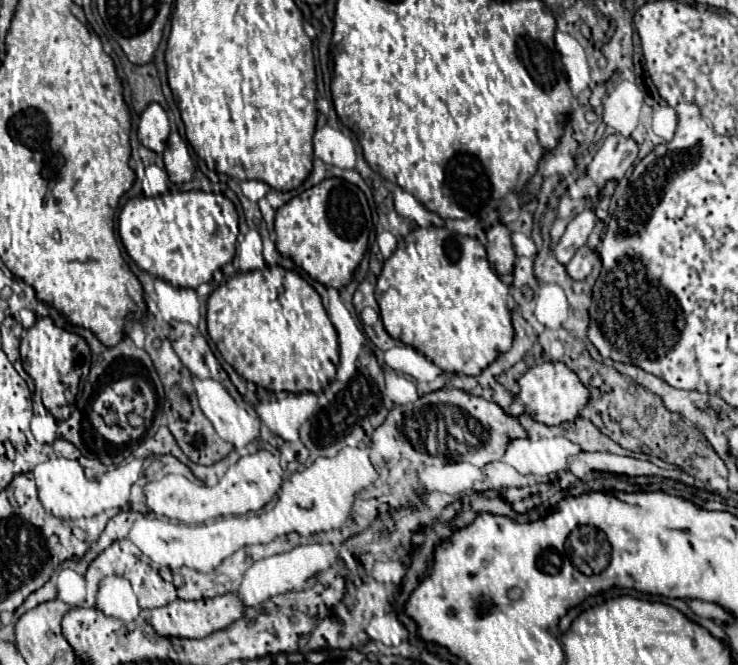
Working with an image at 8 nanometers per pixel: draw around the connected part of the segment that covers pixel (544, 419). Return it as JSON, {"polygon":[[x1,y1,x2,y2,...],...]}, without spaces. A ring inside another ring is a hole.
{"polygon":[[559,361,529,367,517,383,519,383,517,397,525,405,525,413,543,425,561,425,565,421,577,419,579,411,587,405,589,399,587,387,579,381,579,377,571,369,567,369]]}

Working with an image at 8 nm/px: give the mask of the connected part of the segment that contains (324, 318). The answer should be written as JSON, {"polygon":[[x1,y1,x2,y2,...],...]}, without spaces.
{"polygon":[[281,265,237,273,219,285,207,299,207,330,223,359,233,365,243,379,253,381,267,391,319,393,336,375,335,365,339,363,337,333,321,303,321,297,299,273]]}

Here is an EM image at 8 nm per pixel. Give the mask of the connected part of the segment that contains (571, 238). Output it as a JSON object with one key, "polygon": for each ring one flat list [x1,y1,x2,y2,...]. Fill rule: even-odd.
{"polygon":[[581,211,579,215,575,215,569,221,565,235,561,237,561,241,557,243,557,247,553,251,553,255,557,257,557,261,561,265,567,265,573,259,573,255,577,253,577,249,587,243,587,237,593,231,595,221,597,221,597,217,593,211]]}

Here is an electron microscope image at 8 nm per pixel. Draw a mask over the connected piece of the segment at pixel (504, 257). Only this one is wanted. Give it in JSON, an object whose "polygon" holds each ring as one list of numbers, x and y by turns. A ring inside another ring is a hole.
{"polygon":[[503,223,487,229,487,261,497,271,497,275,513,271,515,251,511,243,511,231]]}

